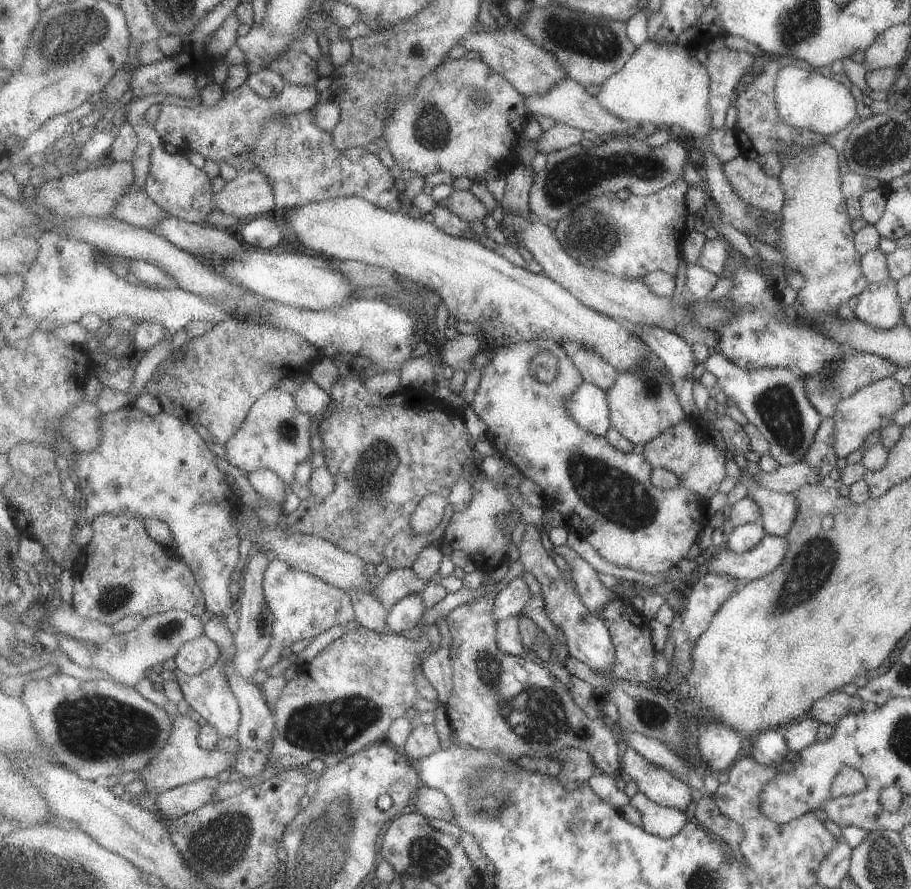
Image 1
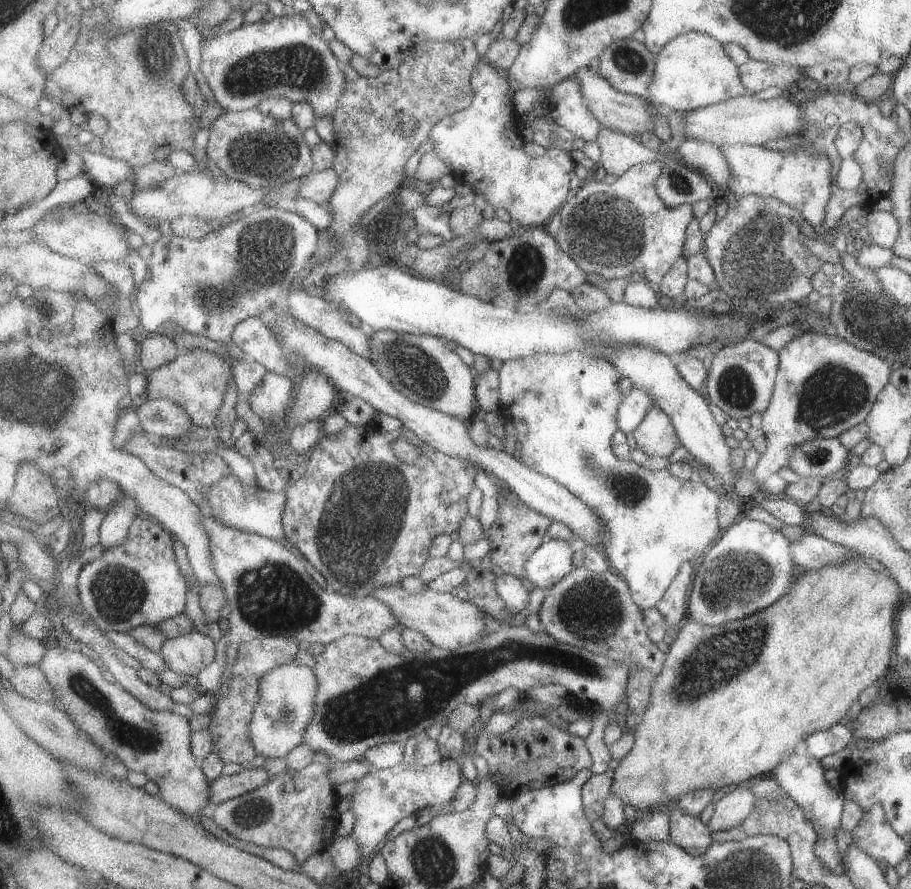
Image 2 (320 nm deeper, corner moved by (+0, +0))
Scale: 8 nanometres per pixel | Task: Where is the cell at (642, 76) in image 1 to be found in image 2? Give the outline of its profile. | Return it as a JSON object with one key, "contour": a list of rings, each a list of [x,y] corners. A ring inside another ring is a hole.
{"contour":[[[691,31],[676,36],[656,55],[656,72],[645,97],[667,111],[695,111],[749,94],[750,90],[745,88],[741,80],[740,67],[725,52],[723,44],[710,34]]]}

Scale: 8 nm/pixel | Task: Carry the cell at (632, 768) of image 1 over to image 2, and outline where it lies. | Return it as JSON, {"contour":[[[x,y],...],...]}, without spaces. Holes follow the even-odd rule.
{"contour":[[[675,803],[670,810],[670,839],[689,851],[694,857],[702,855],[714,841],[712,830],[699,817],[682,811]]]}

